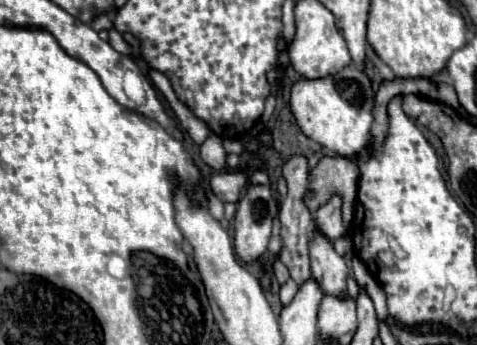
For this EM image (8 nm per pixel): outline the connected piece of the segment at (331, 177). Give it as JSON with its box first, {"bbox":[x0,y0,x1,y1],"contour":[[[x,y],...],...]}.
{"bbox":[305,157,361,225],"contour":[[[323,157],[317,167],[309,173],[309,189],[305,195],[305,205],[311,213],[315,213],[327,199],[335,193],[343,197],[343,223],[351,225],[357,197],[357,181],[359,181],[359,163],[361,159],[351,157]]]}

